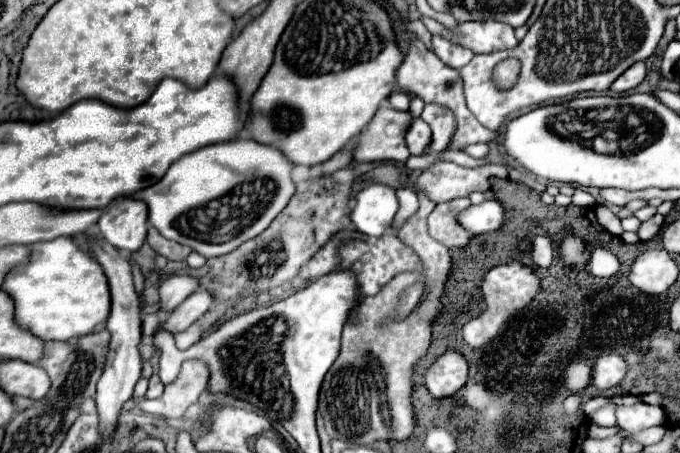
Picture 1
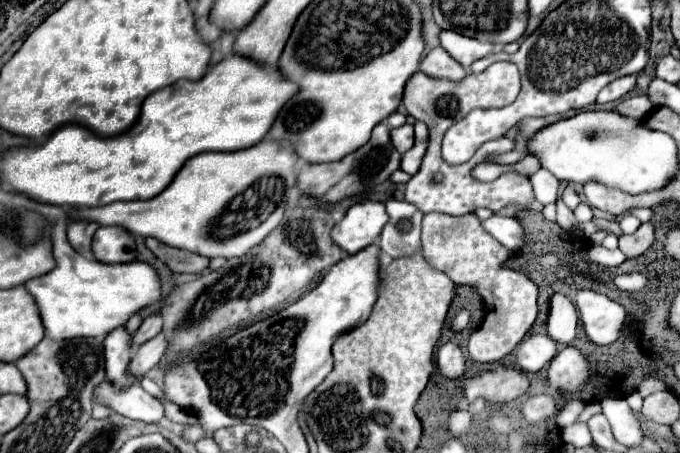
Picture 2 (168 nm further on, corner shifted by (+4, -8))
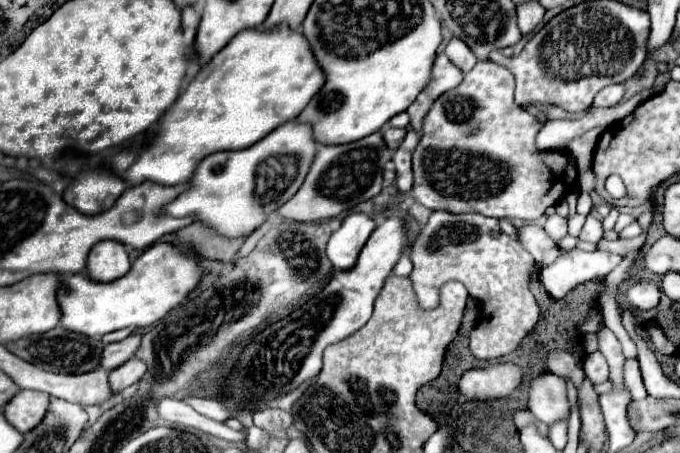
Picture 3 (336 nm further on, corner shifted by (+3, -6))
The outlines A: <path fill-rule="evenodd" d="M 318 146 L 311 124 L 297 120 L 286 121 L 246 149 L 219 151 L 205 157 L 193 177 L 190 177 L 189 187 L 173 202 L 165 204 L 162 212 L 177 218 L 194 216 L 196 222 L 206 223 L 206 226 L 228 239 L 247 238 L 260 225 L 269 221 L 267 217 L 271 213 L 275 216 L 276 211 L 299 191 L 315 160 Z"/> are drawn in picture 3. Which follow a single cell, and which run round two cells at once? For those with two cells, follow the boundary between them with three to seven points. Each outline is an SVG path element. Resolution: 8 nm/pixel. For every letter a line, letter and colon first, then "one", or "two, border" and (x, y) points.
A: one

